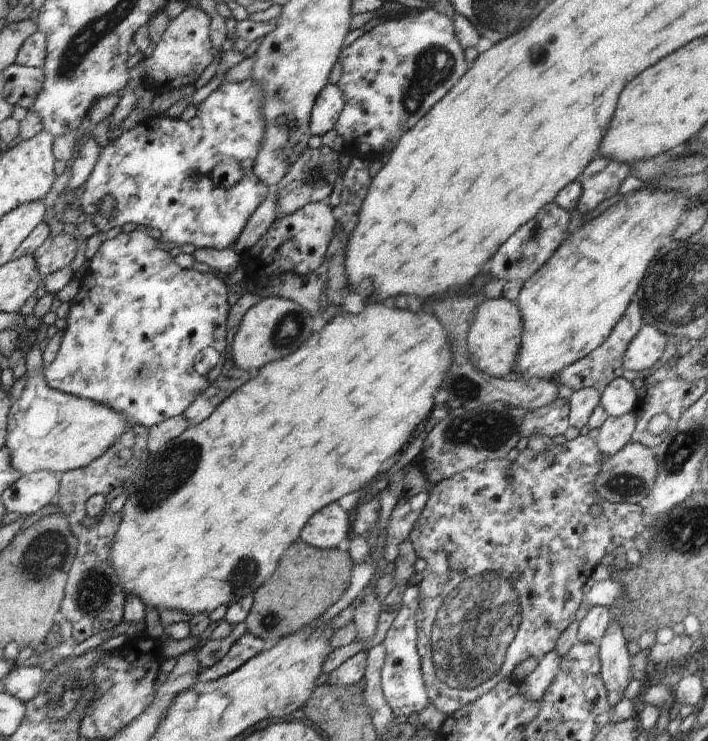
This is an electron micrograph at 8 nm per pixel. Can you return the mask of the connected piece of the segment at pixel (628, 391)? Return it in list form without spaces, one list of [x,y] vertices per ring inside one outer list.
[[[624,377],[613,380],[601,392],[600,406],[610,417],[619,417],[635,410],[637,394],[632,385]]]

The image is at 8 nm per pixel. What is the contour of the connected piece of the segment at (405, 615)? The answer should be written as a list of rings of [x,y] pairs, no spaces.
[[[408,585],[402,597],[402,606],[386,633],[383,645],[386,658],[381,670],[381,687],[394,714],[402,720],[410,714],[418,714],[430,706],[430,698],[422,678],[421,658],[417,652],[416,611],[418,610],[418,585]]]

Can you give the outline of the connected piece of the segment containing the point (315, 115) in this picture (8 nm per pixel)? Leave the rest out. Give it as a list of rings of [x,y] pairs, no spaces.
[[[329,83],[320,90],[316,97],[309,128],[312,135],[324,136],[328,130],[334,129],[344,106],[344,98],[337,84]]]

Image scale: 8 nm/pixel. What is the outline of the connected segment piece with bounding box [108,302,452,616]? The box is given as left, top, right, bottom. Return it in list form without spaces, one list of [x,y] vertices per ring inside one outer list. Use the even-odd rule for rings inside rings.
[[[376,302],[365,304],[360,313],[344,312],[332,318],[334,320],[326,324],[324,330],[313,332],[296,352],[256,370],[251,379],[238,390],[234,390],[206,420],[188,427],[180,436],[163,444],[155,453],[149,453],[148,460],[144,460],[134,472],[131,480],[125,485],[125,488],[128,488],[128,498],[121,508],[122,520],[114,535],[108,558],[125,595],[138,596],[138,600],[142,600],[145,607],[168,608],[186,612],[190,616],[202,612],[208,614],[214,612],[218,606],[228,606],[238,602],[242,596],[253,595],[256,588],[262,587],[276,572],[280,558],[286,554],[291,544],[300,540],[301,530],[314,514],[336,503],[342,496],[362,488],[380,472],[382,462],[402,452],[421,429],[422,426],[418,424],[423,425],[435,407],[434,393],[442,388],[448,368],[452,366],[450,340],[440,321],[434,314],[412,314]]]

